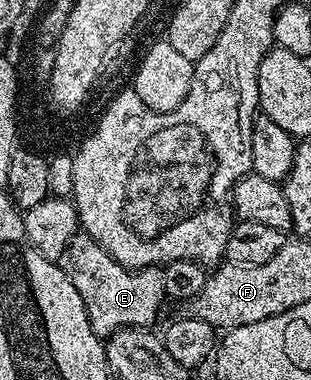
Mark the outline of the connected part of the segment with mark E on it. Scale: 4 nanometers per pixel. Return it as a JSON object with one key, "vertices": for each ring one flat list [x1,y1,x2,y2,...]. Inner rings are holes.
{"vertices":[[79,232,67,244,59,263,61,270,75,284,75,292,83,296,91,328,99,336,126,330,129,326,152,327,161,302,166,301,163,288,164,269,160,266,146,266,144,270,131,270,119,264,110,256,109,251,88,234]]}

